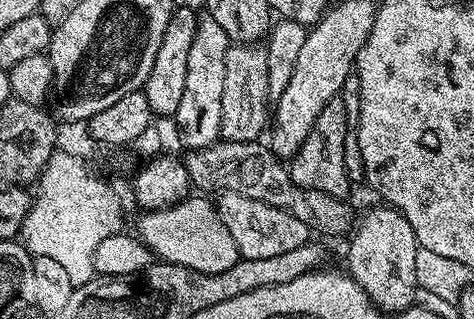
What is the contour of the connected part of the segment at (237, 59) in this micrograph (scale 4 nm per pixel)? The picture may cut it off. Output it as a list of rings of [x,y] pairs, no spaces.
[[[259,44],[232,45],[225,56],[225,89],[221,91],[220,135],[229,142],[253,142],[264,137],[268,126],[266,49]]]

